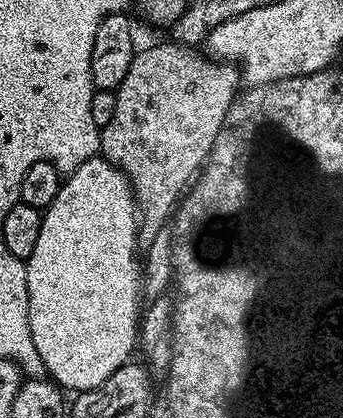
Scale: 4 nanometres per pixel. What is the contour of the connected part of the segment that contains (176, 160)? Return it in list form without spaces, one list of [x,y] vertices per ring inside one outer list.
[[[163,40],[159,46],[150,46],[147,50],[139,49],[132,60],[132,68],[128,68],[128,76],[124,76],[114,95],[115,111],[112,118],[100,130],[101,157],[111,162],[130,181],[130,189],[134,191],[140,219],[138,244],[142,248],[148,247],[156,232],[167,225],[183,192],[203,169],[216,136],[226,122],[226,112],[240,88],[237,65],[211,60],[205,53],[198,52],[197,49],[169,40]]]

